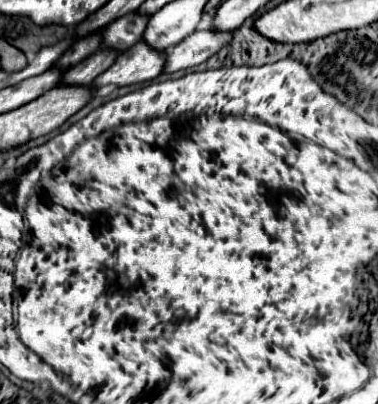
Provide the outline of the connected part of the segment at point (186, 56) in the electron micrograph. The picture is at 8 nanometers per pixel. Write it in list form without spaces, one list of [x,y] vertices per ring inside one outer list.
[[[210,29],[196,31],[190,37],[186,37],[182,43],[178,43],[174,49],[168,49],[164,53],[164,69],[162,73],[176,73],[182,69],[196,67],[210,59],[220,47],[224,47],[230,41],[232,33],[216,33]]]

